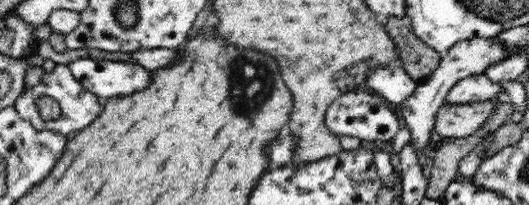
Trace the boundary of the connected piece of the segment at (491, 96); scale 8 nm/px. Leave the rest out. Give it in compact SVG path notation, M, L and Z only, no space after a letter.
M478 74L456 82L448 92L444 107L496 100L498 97L503 100L504 93L502 85L490 81L484 74Z

